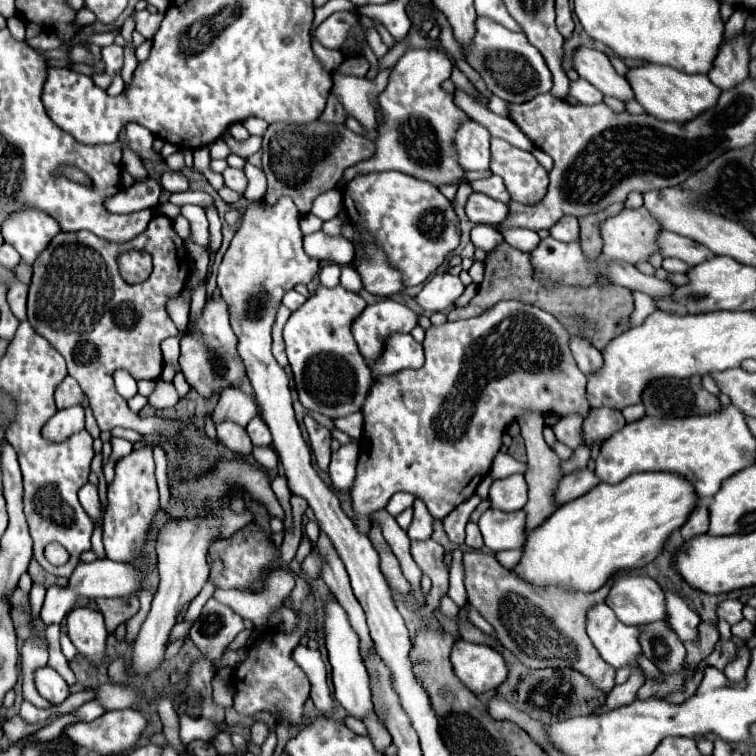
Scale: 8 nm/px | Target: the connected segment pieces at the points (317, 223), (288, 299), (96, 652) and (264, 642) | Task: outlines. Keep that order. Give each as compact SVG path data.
M305 214L305 216L301 216L301 230L303 230L303 234L313 234L313 232L317 232L317 230L321 230L321 220L315 220L311 214Z
M289 290L289 292L283 296L283 300L281 300L281 302L283 302L289 310L297 310L305 300L307 300L305 296L299 296L299 293L295 290Z
M75 608L67 614L67 634L73 646L89 660L99 664L105 654L107 628L103 614L91 608Z
M299 616L299 626L291 636L285 636L277 630L269 630L253 648L249 648L249 658L239 668L233 670L235 684L235 702L233 708L243 716L255 716L257 712L267 712L277 716L289 726L301 726L305 716L305 702L311 692L311 684L301 668L293 662L293 648L299 644L299 638L307 634L307 618Z

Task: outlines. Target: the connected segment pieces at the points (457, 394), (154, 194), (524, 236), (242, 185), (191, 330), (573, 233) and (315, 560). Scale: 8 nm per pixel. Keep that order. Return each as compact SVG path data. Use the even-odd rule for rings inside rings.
M509 300L495 304L481 316L431 326L425 334L423 348L425 364L417 370L403 370L375 380L369 390L371 398L367 396L361 410L365 432L361 436L361 456L351 500L357 514L357 528L363 534L371 528L367 516L385 508L395 492L413 494L425 502L433 518L443 520L451 510L475 494L503 444L503 432L523 414L555 414L559 418L579 414L581 418L587 418L591 410L585 394L587 376L577 368L571 356L567 330L555 316L537 306Z
M145 180L129 188L121 188L117 194L105 198L105 208L113 214L131 214L159 204L161 186L155 180Z
M499 228L503 240L523 252L531 252L531 248L539 242L537 232L527 230L527 228Z
M229 166L229 168L223 172L223 178L225 178L225 186L229 186L231 190L235 190L235 192L239 192L239 194L245 192L245 188L247 188L247 178L245 178L243 170L235 170L235 168Z
M221 298L207 300L201 316L193 322L193 326L187 328L187 332L179 338L179 342L181 342L181 356L179 356L181 372L189 382L189 386L199 392L199 396L209 398L213 392L221 392L223 388L233 386L251 394L255 400L255 392L247 380L243 360L237 354L237 336L229 324L227 304Z
M563 216L551 230L551 236L561 242L571 242L579 238L579 224L575 216Z
M315 550L305 558L303 570L305 570L311 578L319 578L319 556L315 556Z

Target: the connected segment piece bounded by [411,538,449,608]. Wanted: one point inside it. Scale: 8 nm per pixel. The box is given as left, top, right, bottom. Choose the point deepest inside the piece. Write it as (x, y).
(428, 554)

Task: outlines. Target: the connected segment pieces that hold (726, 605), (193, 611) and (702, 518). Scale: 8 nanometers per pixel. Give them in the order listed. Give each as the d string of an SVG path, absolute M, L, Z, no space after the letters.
M721 600L717 604L717 620L725 620L729 624L737 624L739 620L743 620L741 608L743 608L743 604L739 600Z
M209 576L207 580L207 586L201 590L201 594L189 604L189 608L187 608L187 614L185 614L185 622L195 622L197 618L199 618L199 614L201 614L201 608L205 606L205 602L211 598L211 592L215 590L215 586L213 586L213 576Z
M699 504L693 510L687 524L681 528L681 536L687 542L687 540L691 540L691 538L695 538L699 534L705 534L707 530L709 530L709 510L707 510L707 504Z

